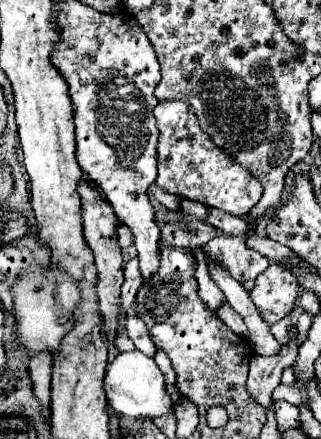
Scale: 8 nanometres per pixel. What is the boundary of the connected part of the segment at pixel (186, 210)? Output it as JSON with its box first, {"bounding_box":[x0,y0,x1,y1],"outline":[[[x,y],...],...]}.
{"bounding_box":[180,200,208,220],"outline":[[[182,200],[182,202],[180,202],[180,212],[182,212],[182,216],[190,216],[190,218],[196,218],[196,220],[202,220],[202,218],[206,218],[208,208],[200,206],[200,202]]]}

